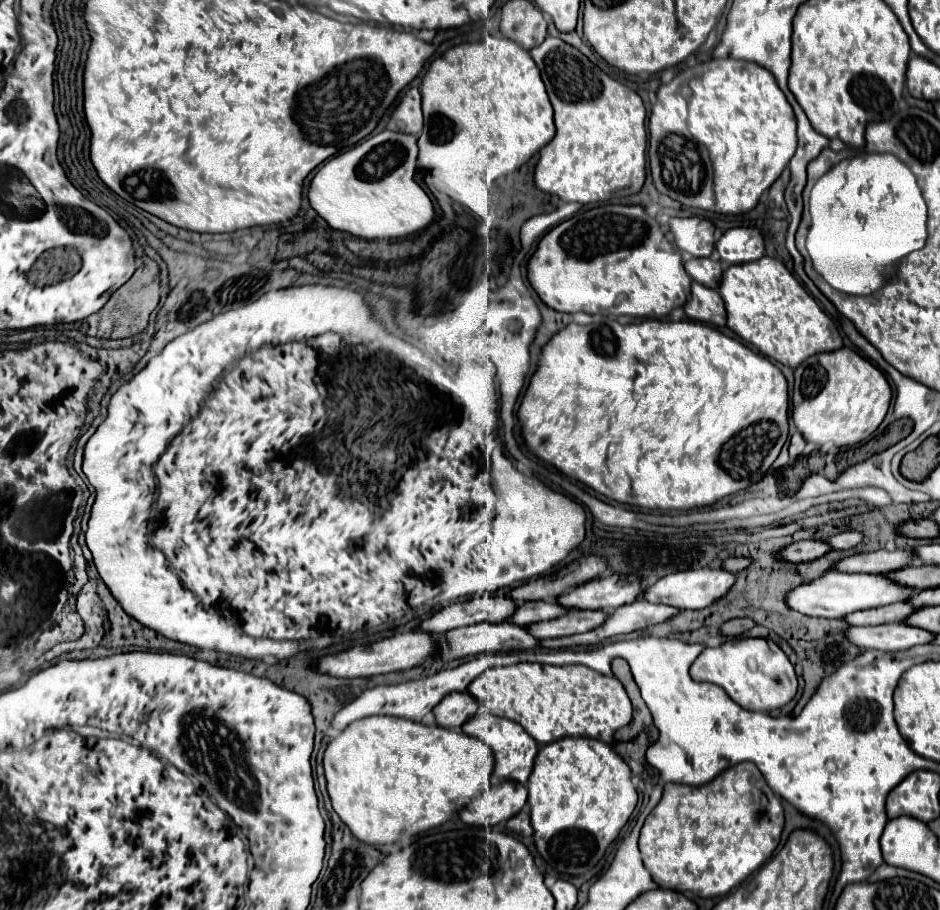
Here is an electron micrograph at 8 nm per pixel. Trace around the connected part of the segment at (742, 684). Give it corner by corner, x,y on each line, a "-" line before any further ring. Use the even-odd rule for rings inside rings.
733,638
717,648
705,648
689,670
695,682
713,682
729,694
733,702
749,712
775,710
791,702
797,694
797,674
787,654
765,638

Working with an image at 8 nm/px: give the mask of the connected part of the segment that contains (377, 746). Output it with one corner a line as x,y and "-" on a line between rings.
391,716
363,718
349,724
337,738
329,742
325,750
323,768
327,792
333,810
349,826
355,838
373,846
393,844
401,836
415,836
445,824
451,814
459,812
459,808
465,808
473,798
481,796
485,790
491,790
492,786
508,781
495,778
495,752
493,758
491,750
493,752
493,748
487,748
487,744
481,740
441,726
425,726

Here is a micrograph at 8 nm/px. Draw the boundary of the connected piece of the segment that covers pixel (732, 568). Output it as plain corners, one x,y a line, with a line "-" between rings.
727,558
723,562
723,568
729,572
741,572
743,568
747,568
751,564
751,558

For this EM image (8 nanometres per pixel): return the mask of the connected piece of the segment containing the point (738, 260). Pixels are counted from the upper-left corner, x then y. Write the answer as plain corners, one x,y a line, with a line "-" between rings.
731,228
719,238
717,252
725,264
745,264
763,258
765,242
757,228

